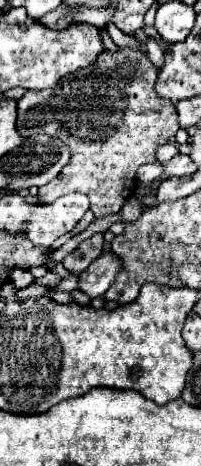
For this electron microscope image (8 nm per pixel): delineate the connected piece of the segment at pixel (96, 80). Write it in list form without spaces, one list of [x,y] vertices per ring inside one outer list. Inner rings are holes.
[[[121,47],[115,53],[103,51],[101,57],[89,69],[77,69],[69,77],[63,77],[51,91],[27,91],[19,101],[17,131],[25,137],[29,135],[53,135],[59,141],[65,141],[71,149],[71,161],[61,169],[53,183],[39,189],[39,197],[61,197],[71,191],[81,191],[91,199],[91,211],[95,217],[115,213],[123,207],[131,195],[131,183],[135,191],[135,171],[139,165],[155,163],[157,143],[165,143],[171,135],[177,133],[177,113],[171,101],[165,101],[155,95],[153,83],[157,79],[157,69],[149,61],[147,53],[141,49]]]

